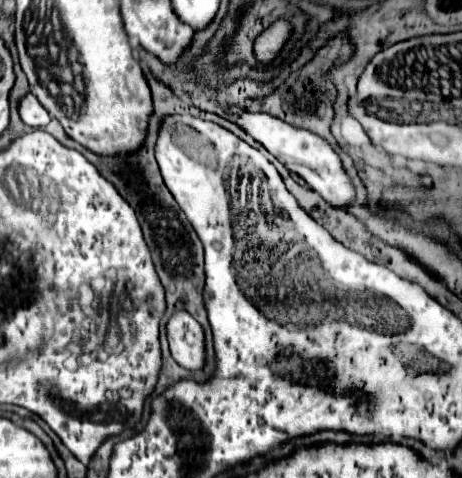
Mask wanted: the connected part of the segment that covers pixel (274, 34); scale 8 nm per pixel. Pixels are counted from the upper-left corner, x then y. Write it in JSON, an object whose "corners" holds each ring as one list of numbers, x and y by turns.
{"corners":[[283,20,275,22,271,28,267,28,257,40,255,40,255,54,257,58,267,64,275,58,275,54,281,50,281,46,285,44,285,40,291,34,291,26]]}

